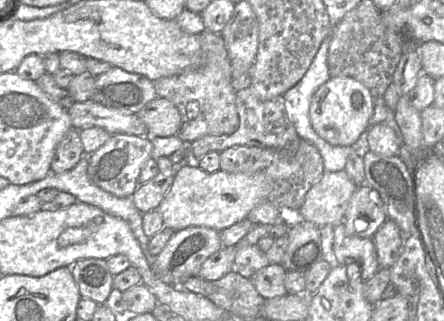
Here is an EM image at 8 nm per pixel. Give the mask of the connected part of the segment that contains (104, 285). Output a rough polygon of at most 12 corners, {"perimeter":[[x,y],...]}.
{"perimeter":[[80,259],[71,272],[81,297],[105,304],[114,277],[105,259]]}

